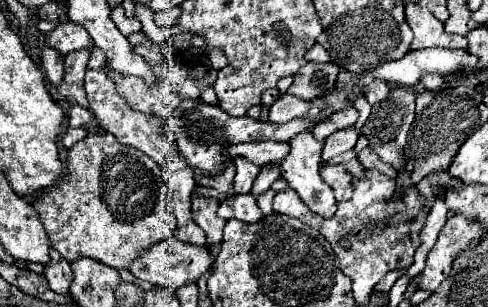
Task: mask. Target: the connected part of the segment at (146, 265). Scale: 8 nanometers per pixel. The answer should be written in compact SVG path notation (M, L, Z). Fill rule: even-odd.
M174 234L162 242L156 242L154 246L150 246L148 250L144 250L132 264L130 264L130 272L140 278L146 280L150 284L156 286L170 286L170 288L180 288L188 282L196 282L212 264L212 256L210 250L204 246L196 246L190 242L182 242L178 240Z

